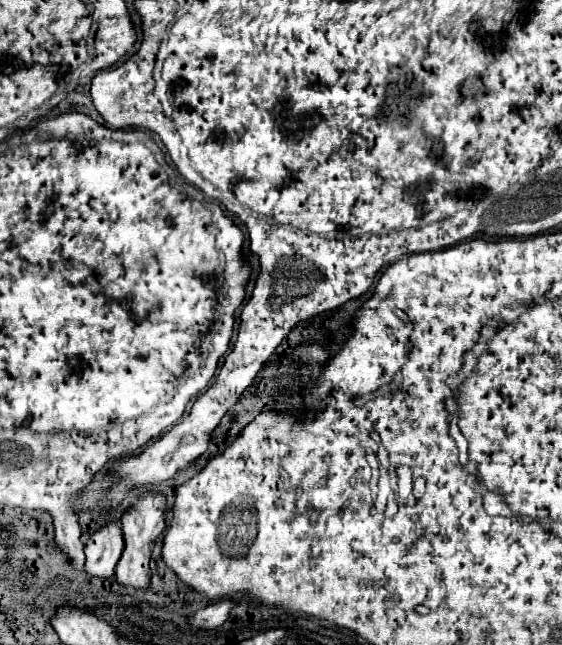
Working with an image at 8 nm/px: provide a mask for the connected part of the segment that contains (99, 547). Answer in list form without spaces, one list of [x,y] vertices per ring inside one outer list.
[[[110,522],[94,532],[86,544],[86,572],[98,580],[108,580],[114,574],[114,566],[122,554],[122,530],[118,522]]]

